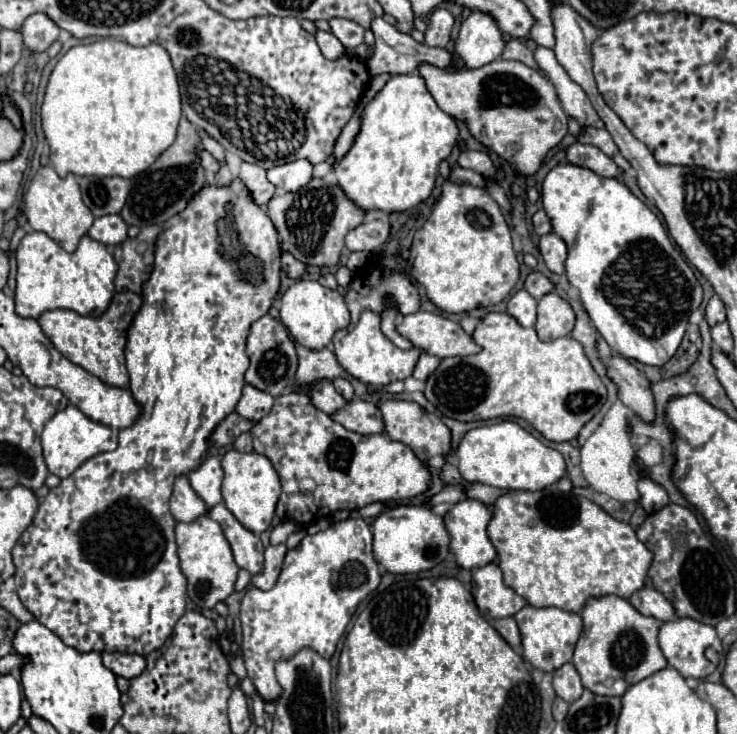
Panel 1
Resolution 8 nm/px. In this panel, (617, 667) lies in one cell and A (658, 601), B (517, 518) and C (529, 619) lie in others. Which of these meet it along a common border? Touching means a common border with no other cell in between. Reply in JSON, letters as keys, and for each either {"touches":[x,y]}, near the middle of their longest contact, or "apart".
{"A":{"touches":[642,613]},"B":{"touches":[604,595]},"C":{"touches":[578,637]}}

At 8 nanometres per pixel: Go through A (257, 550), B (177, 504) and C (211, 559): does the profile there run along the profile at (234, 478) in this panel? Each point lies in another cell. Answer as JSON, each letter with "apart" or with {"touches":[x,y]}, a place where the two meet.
{"A":{"touches":[239,521]},"B":"apart","C":"apart"}

